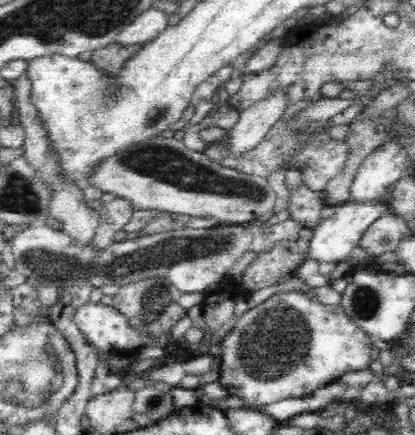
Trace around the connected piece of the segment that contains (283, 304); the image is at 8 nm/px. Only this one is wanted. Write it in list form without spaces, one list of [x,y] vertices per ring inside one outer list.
[[[282,288],[278,292],[272,292],[268,298],[263,298],[260,304],[256,304],[254,308],[249,308],[234,324],[234,328],[231,329],[224,336],[221,341],[221,355],[220,355],[220,371],[221,377],[218,383],[230,392],[230,395],[239,396],[243,400],[243,404],[248,407],[263,407],[272,404],[273,402],[280,402],[280,400],[286,400],[287,398],[299,399],[306,394],[316,392],[327,386],[329,383],[340,379],[340,376],[346,374],[346,372],[356,372],[356,370],[362,370],[369,368],[370,361],[373,358],[374,348],[371,344],[373,336],[369,335],[363,328],[360,328],[348,313],[345,312],[344,307],[340,305],[330,306],[324,304],[314,292],[299,292],[298,290],[292,290],[292,288]]]

